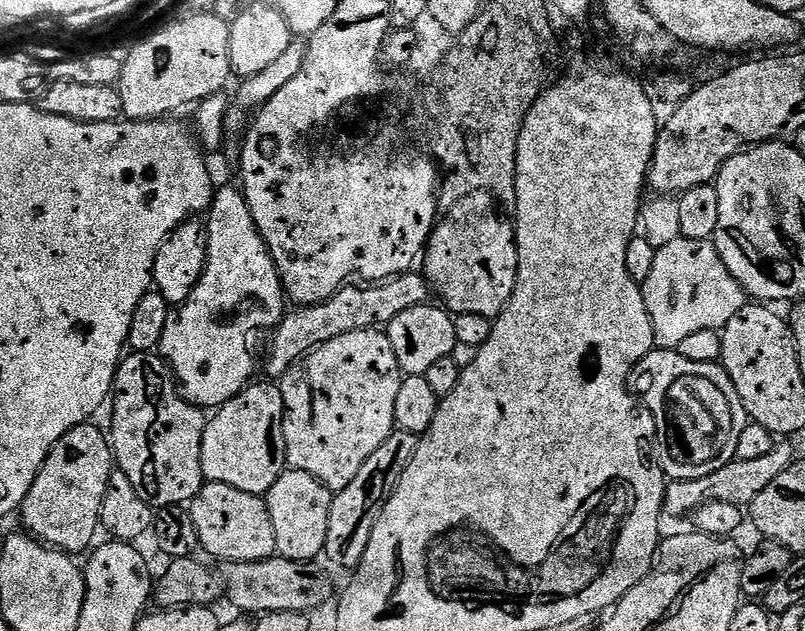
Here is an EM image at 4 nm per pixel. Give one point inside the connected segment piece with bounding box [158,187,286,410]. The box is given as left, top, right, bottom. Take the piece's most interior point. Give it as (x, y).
(212, 343)

